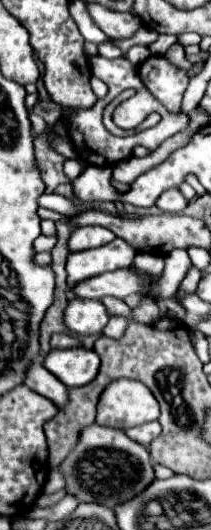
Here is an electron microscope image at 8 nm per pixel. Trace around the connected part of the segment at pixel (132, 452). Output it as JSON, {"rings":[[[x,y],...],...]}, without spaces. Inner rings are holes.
{"rings":[[[91,424],[79,432],[77,446],[61,462],[59,470],[65,478],[65,492],[69,496],[75,496],[79,502],[103,504],[111,510],[139,496],[155,480],[149,450],[131,440],[123,430],[101,424]]]}

